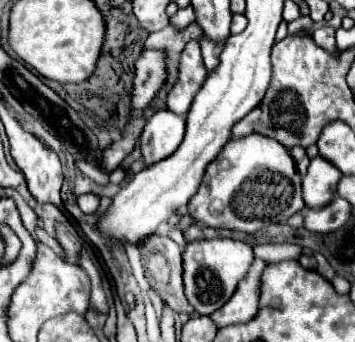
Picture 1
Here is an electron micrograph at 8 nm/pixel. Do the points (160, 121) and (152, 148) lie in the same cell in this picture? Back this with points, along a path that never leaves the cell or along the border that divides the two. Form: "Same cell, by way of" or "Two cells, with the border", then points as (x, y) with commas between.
Same cell, by way of (156, 136)

